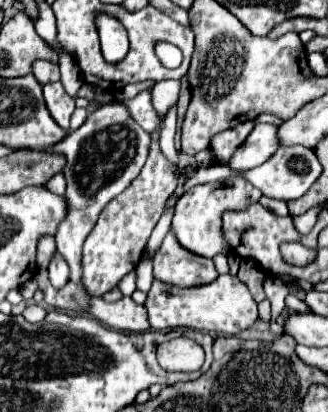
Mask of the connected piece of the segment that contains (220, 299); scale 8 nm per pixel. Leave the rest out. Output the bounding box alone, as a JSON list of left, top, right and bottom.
[149,274,257,336]

